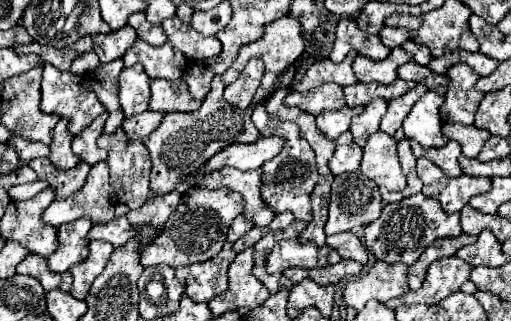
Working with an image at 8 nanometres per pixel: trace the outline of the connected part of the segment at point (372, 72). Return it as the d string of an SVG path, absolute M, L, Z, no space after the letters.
M396 48L390 52L390 56L386 60L374 62L366 56L356 56L354 60L354 74L358 78L358 82L378 82L378 84L392 84L398 76L396 76L396 68L410 62L412 58L408 56L408 52L404 52L402 48Z

